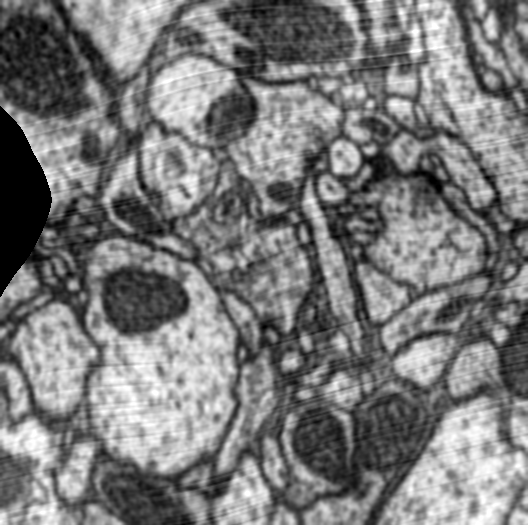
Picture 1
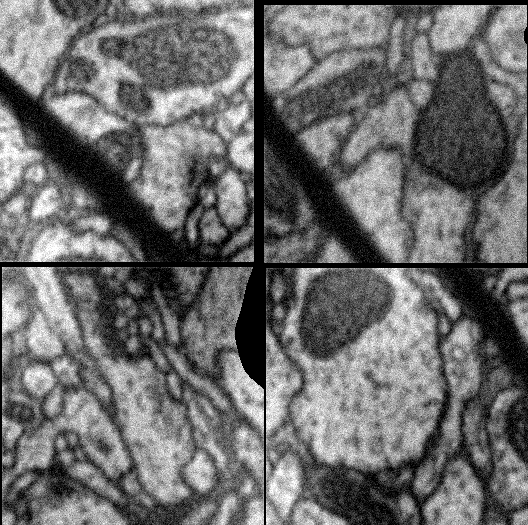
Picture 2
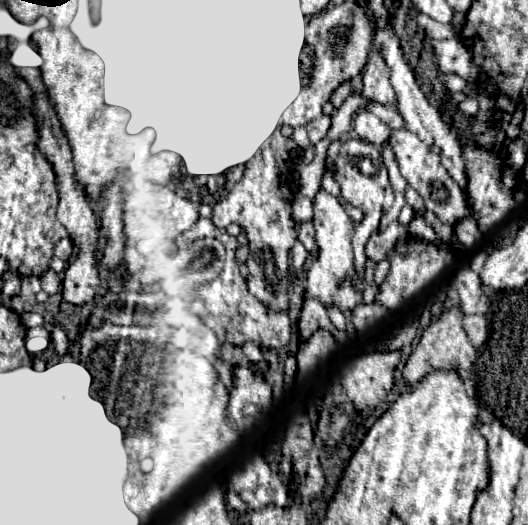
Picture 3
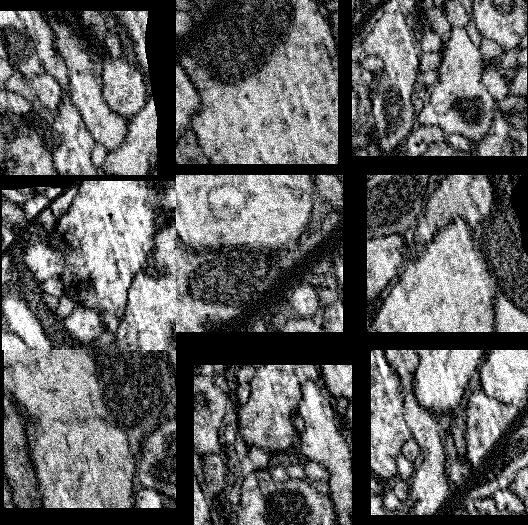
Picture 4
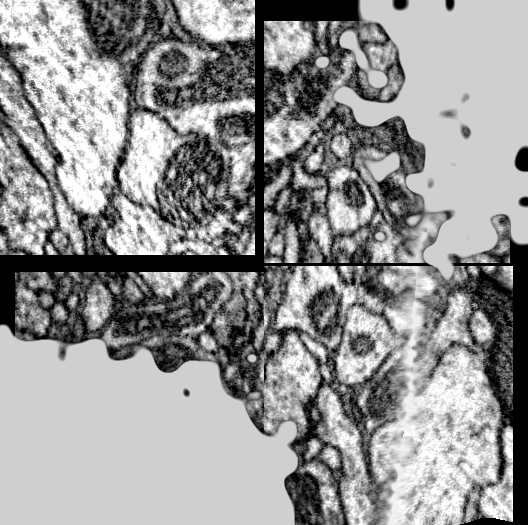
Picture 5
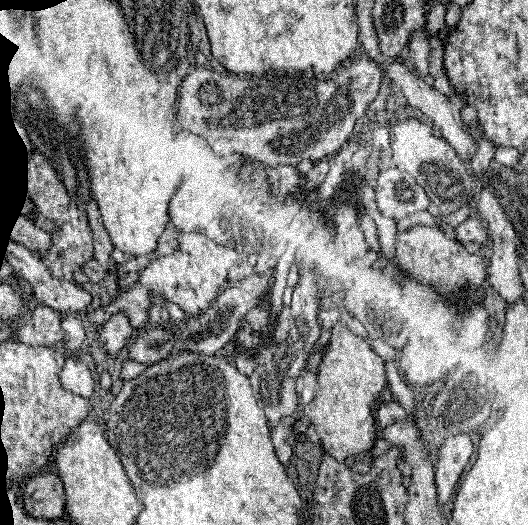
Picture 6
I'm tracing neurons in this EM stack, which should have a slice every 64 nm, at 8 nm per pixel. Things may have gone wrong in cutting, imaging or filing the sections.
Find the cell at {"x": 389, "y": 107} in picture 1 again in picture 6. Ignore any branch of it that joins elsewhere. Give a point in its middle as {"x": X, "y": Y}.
{"x": 382, "y": 137}

